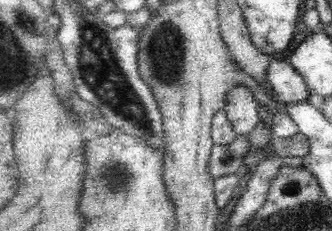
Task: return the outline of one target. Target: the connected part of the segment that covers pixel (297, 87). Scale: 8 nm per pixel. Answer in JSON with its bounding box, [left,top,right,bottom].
[265,58,308,104]

